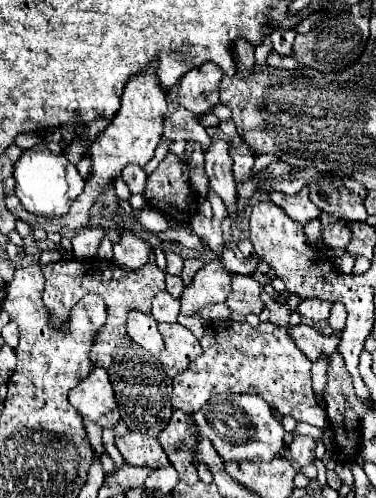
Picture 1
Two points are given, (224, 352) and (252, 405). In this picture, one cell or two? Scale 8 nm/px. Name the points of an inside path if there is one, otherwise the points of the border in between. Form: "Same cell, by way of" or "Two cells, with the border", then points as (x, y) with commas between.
Two cells, with the border (191, 415), (193, 412), (200, 410), (215, 394), (224, 393), (259, 395), (269, 403), (271, 410), (274, 412)

